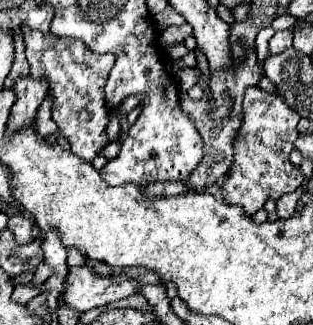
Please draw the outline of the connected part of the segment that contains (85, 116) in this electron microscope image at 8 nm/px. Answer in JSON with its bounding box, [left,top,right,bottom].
[22,26,114,160]

